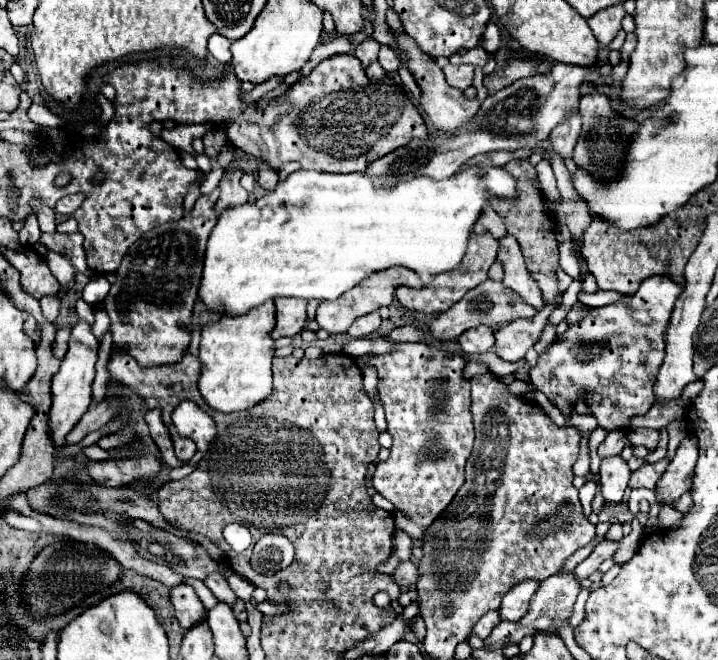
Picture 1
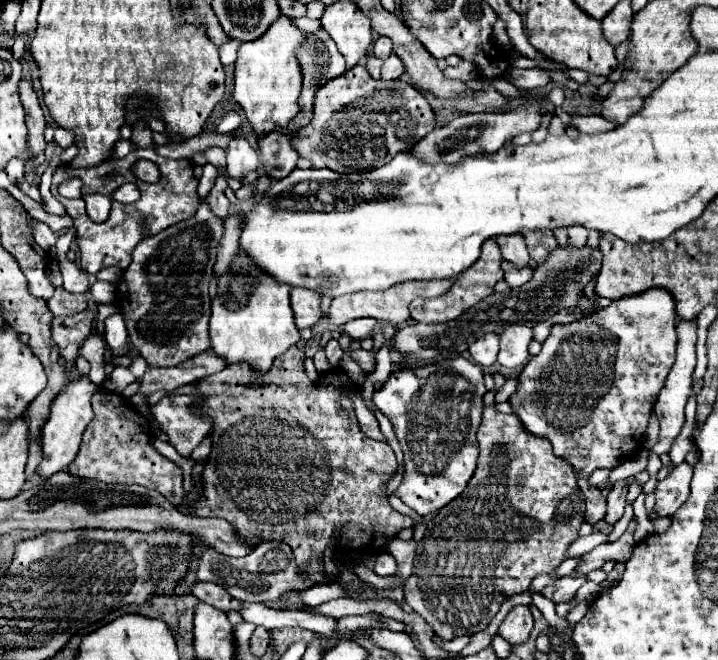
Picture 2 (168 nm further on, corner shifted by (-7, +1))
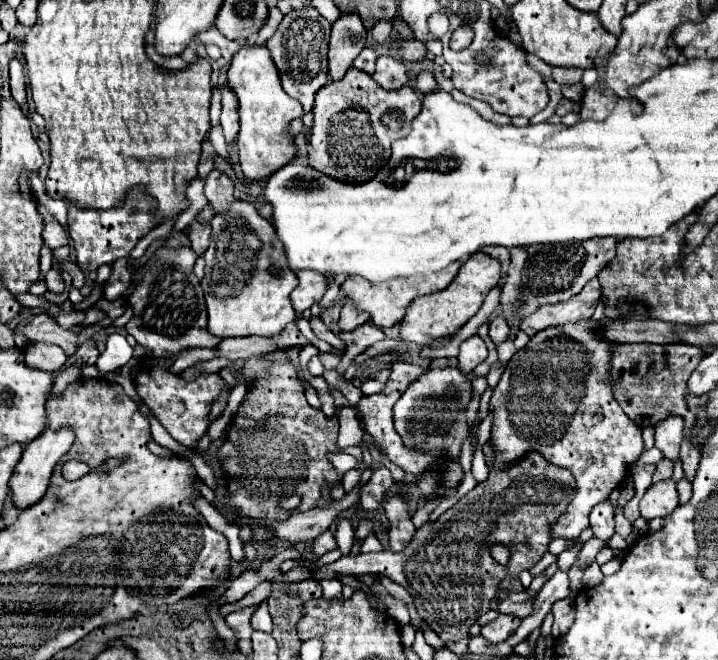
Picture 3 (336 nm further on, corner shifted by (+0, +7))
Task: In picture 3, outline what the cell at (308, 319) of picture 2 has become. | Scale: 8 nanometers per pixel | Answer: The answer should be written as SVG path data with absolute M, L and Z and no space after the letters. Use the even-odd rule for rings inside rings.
M305 269L297 273L299 277L299 287L291 293L291 301L297 313L307 311L313 303L319 303L321 297L327 291L327 283L325 283L325 275Z

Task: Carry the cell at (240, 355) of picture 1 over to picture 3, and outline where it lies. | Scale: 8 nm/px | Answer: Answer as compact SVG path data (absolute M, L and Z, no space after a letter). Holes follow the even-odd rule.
M237 199L225 213L217 213L211 219L211 241L205 251L205 277L201 287L205 291L209 331L217 337L243 337L243 335L277 335L287 323L297 321L297 313L291 305L289 293L297 287L297 275L289 269L285 249L275 235L275 229L267 219L263 219L257 207L249 201Z

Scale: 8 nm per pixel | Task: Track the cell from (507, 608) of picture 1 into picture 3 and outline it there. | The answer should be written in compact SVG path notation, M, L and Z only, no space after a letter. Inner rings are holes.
M499 615L495 621L491 621L491 623L487 623L485 627L481 627L481 635L483 635L487 641L499 643L499 641L505 641L509 635L513 635L515 629L519 627L519 623L521 623L519 617Z

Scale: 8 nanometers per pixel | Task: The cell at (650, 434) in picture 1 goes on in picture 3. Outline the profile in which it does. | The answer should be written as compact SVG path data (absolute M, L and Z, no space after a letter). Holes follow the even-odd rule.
M671 417L655 425L655 447L663 453L665 459L673 463L681 459L679 455L681 441L683 441L683 421L679 417Z

